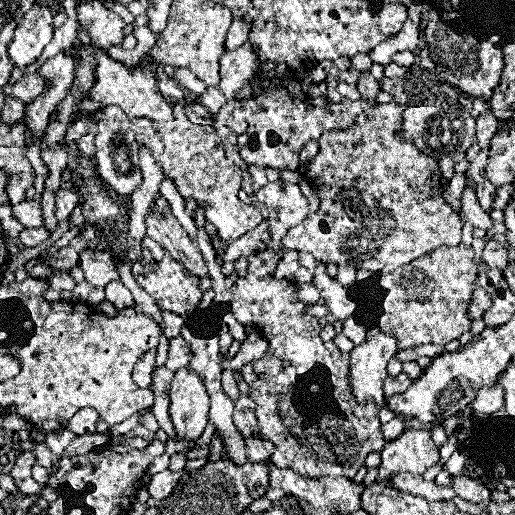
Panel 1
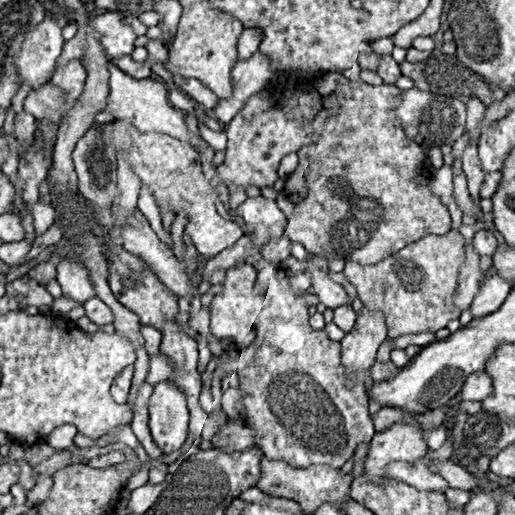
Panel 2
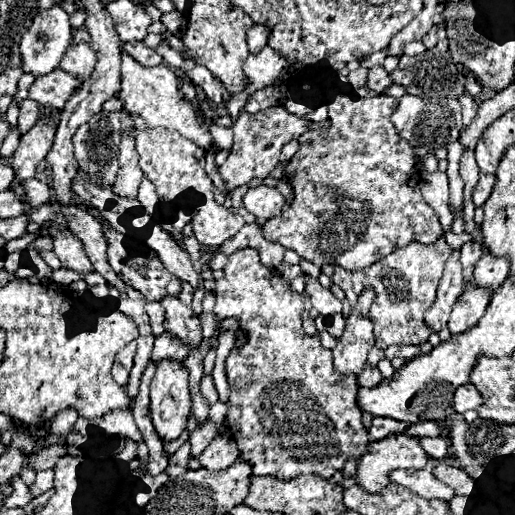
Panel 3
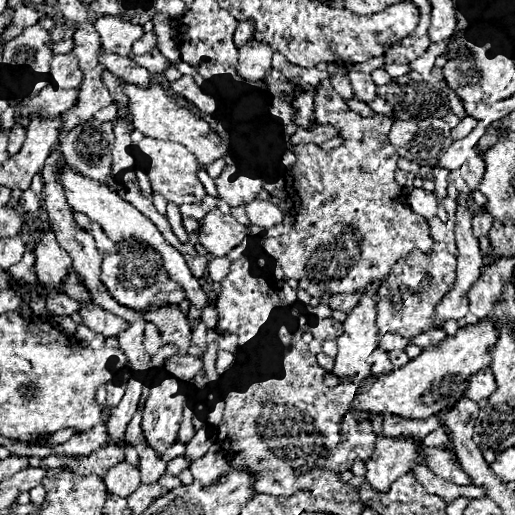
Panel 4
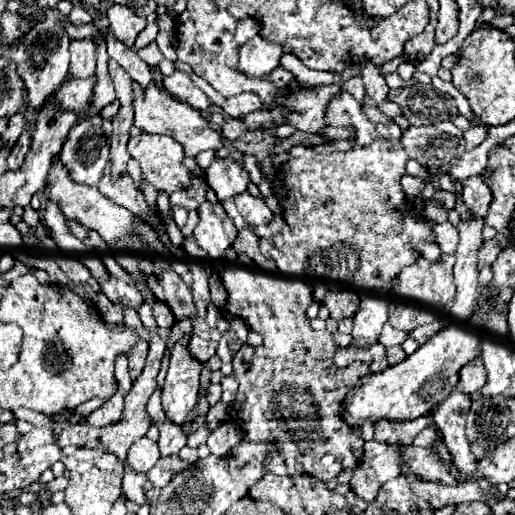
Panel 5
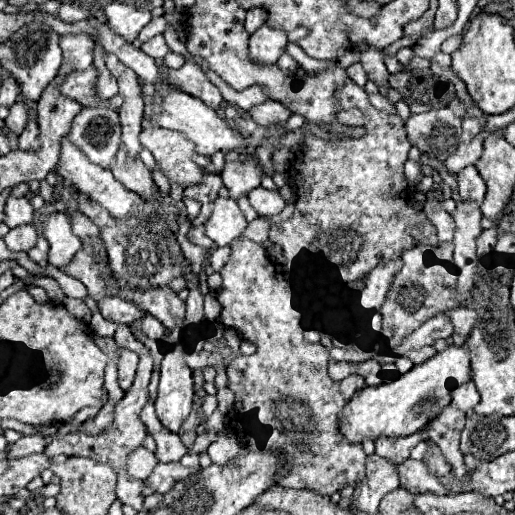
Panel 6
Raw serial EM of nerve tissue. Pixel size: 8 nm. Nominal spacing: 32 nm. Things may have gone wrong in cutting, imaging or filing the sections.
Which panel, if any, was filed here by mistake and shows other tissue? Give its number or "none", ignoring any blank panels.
none

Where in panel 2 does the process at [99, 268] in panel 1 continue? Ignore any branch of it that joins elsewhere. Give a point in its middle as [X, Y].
[77, 283]

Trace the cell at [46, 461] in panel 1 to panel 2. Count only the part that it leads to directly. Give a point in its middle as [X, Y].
[28, 478]

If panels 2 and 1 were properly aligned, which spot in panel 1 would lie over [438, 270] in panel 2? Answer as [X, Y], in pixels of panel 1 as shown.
[449, 281]

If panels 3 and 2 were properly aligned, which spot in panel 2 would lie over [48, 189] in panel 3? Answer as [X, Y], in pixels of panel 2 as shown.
[52, 209]

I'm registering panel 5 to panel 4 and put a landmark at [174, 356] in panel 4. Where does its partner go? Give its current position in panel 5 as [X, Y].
[187, 335]

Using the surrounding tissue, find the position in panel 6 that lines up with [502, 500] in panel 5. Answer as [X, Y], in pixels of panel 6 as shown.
[498, 510]

